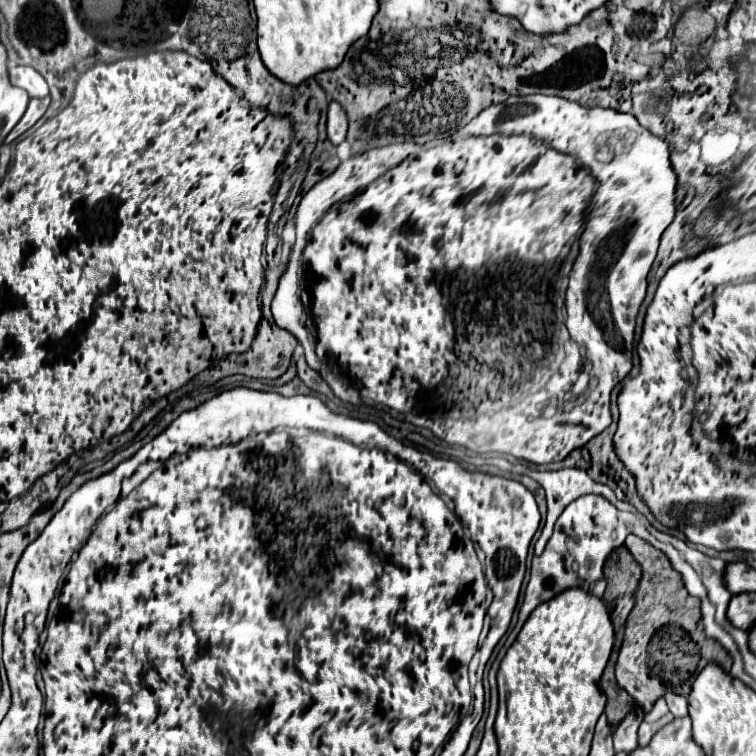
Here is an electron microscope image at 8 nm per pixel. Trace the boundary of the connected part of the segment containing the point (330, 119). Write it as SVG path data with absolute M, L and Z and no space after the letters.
M333 100L329 104L329 112L327 112L327 134L335 146L341 144L347 136L347 114Z

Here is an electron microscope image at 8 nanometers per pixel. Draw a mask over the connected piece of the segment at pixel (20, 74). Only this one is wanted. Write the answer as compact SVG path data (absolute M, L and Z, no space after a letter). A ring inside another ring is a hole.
M11 66L9 80L13 86L23 88L29 94L29 98L45 98L49 94L49 88L47 88L47 82L43 80L43 76L35 70L31 70L29 66Z

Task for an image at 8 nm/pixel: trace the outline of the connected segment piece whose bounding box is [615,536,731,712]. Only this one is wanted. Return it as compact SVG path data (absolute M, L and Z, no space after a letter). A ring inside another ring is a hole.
M627 536L625 546L641 566L641 580L635 590L635 606L625 624L615 678L617 686L625 690L643 712L649 712L655 700L667 692L687 696L695 676L707 664L715 662L729 672L731 656L727 656L721 644L715 644L715 640L705 636L699 600L687 596L687 590L683 588L679 574L671 568L667 556L637 536Z

